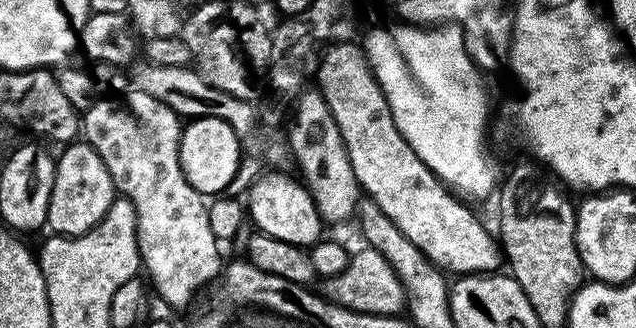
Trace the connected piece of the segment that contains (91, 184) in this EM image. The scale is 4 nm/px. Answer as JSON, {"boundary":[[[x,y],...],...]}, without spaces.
{"boundary":[[[75,141],[61,148],[62,156],[57,156],[54,164],[54,180],[52,181],[52,197],[48,201],[48,217],[46,227],[53,234],[73,237],[82,235],[86,231],[92,230],[98,222],[108,213],[108,209],[113,205],[116,198],[114,182],[96,149],[92,149],[85,141]]]}

